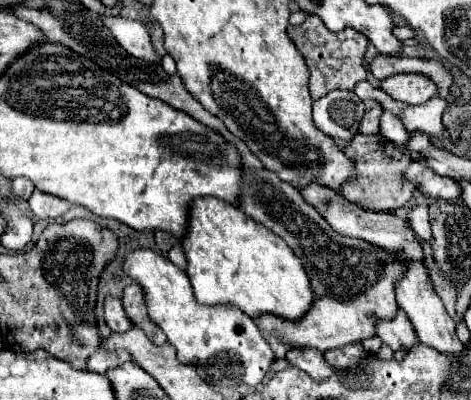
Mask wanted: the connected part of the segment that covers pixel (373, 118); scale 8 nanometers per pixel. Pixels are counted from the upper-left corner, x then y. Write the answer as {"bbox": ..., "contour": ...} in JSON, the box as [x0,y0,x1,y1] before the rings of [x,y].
{"bbox":[359,106,381,134],"contour":[[[375,106],[373,110],[367,110],[363,120],[361,120],[361,126],[359,126],[359,134],[379,134],[379,118],[381,118],[381,106]]]}

